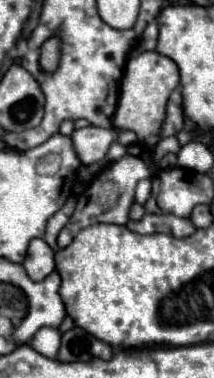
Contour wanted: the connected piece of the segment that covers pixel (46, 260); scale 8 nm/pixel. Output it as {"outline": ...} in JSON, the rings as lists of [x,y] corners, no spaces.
{"outline":[[[34,239],[30,241],[28,255],[22,265],[32,281],[42,281],[54,271],[54,251],[50,249],[50,245],[46,245],[44,239]]]}

